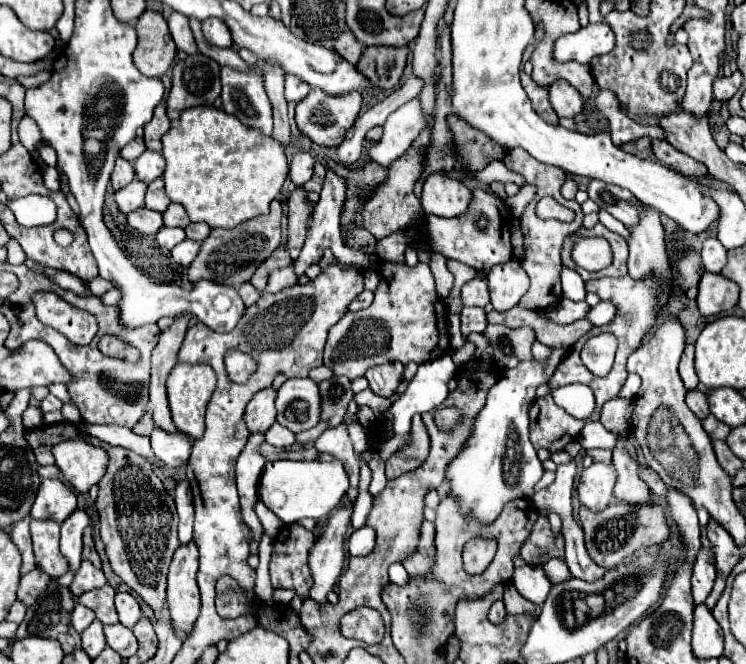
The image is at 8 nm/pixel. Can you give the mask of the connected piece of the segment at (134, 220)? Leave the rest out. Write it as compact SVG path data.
M139 208L127 216L129 226L139 230L141 234L157 234L163 228L163 218L159 212L153 212L149 208Z

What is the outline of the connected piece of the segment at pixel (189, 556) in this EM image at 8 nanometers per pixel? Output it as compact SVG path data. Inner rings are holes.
M191 540L189 544L179 546L175 550L167 576L167 604L173 628L181 638L185 638L193 630L193 624L201 610L197 570L199 570L199 550Z

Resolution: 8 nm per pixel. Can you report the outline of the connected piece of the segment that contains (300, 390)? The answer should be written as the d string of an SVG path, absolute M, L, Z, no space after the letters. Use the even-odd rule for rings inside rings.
M291 378L277 390L275 406L281 426L295 434L309 430L319 422L319 388L311 378Z

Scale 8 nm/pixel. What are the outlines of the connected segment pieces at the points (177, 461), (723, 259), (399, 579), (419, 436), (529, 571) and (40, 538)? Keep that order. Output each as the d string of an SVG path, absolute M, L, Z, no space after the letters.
M157 428L151 432L151 448L155 458L171 468L179 468L189 460L191 444L193 442L187 434L169 434Z
M707 238L703 242L701 258L703 258L703 268L707 272L721 272L723 266L727 264L727 250L717 238Z
M391 564L389 567L389 581L393 584L409 584L409 574L401 564Z
M419 414L413 416L413 426L411 426L411 440L409 444L401 446L387 462L385 462L385 474L387 478L397 478L421 466L421 462L429 454L429 434L425 430L425 424Z
M525 564L521 568L515 568L513 586L517 588L517 592L523 598L531 600L533 604L543 604L545 598L547 598L551 582L545 576L541 566L529 566L529 564Z
M31 520L31 540L33 540L33 552L37 560L37 568L51 578L63 576L69 566L65 556L59 550L59 522L47 520Z

